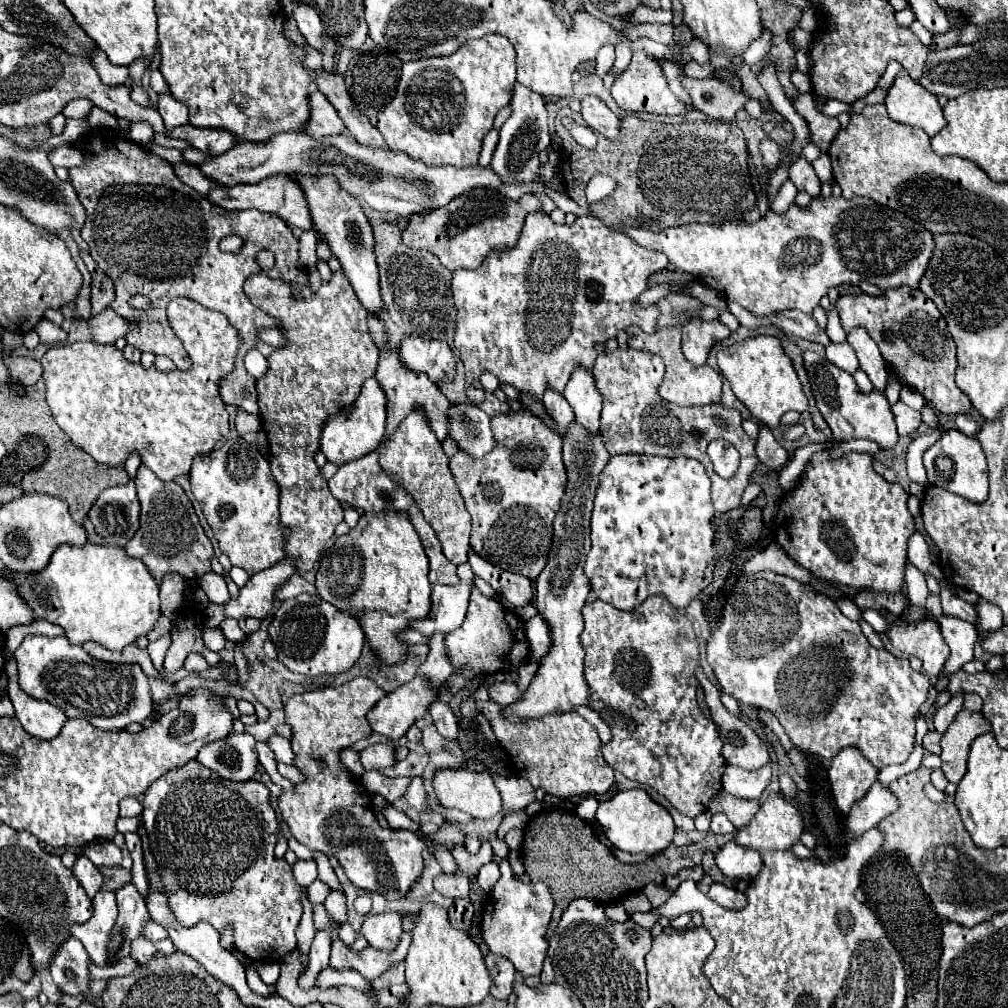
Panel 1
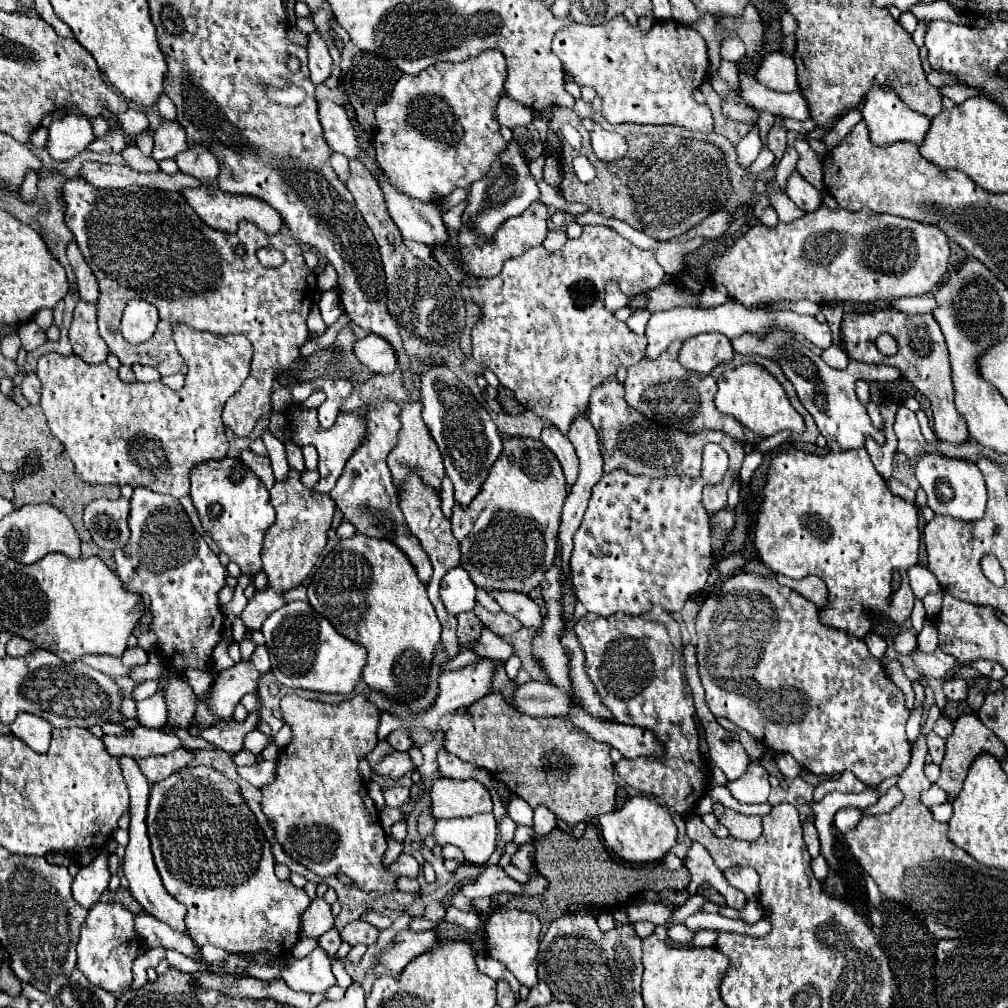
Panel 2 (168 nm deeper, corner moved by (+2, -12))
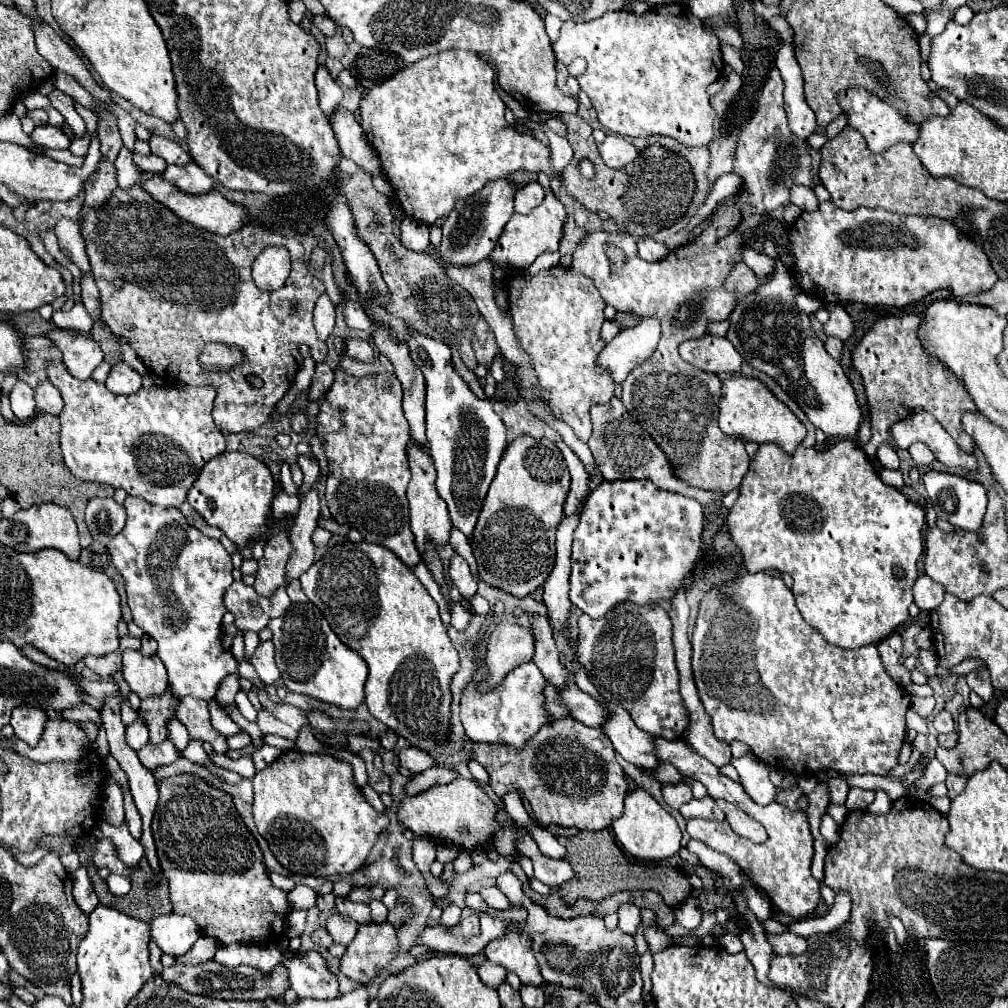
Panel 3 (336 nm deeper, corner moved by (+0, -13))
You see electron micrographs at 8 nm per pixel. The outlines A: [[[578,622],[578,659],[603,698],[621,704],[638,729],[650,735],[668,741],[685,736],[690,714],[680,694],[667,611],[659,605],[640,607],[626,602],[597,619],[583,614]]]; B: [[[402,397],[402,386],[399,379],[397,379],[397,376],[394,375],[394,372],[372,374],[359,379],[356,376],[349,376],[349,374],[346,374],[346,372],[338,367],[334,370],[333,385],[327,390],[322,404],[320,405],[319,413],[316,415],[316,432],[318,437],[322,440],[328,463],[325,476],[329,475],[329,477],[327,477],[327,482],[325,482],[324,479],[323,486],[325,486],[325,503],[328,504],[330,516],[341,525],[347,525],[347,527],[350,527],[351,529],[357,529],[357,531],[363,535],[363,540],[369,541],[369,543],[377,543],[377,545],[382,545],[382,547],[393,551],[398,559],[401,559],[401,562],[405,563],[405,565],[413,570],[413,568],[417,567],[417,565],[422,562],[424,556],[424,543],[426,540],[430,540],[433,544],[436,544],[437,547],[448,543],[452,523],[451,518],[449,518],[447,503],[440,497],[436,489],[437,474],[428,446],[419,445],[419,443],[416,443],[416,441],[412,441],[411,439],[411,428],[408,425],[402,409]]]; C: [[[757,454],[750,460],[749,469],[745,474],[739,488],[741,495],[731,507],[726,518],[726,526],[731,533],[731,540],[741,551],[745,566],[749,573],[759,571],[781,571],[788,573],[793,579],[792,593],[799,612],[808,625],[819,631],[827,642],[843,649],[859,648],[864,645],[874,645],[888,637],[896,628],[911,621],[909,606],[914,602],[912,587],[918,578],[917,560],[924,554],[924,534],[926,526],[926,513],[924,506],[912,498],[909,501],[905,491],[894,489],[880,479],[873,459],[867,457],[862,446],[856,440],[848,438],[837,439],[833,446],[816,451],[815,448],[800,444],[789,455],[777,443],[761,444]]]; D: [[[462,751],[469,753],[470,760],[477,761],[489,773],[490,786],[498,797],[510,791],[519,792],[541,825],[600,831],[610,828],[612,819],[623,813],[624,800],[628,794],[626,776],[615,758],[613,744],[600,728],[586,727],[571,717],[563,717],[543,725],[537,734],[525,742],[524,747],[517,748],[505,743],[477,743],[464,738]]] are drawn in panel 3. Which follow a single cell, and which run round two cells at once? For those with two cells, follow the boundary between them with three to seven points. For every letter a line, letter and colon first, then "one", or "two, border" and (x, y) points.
A: one
B: two, border (411, 441), (405, 452), (410, 472), (405, 495), (410, 530), (422, 556)
C: one
D: one

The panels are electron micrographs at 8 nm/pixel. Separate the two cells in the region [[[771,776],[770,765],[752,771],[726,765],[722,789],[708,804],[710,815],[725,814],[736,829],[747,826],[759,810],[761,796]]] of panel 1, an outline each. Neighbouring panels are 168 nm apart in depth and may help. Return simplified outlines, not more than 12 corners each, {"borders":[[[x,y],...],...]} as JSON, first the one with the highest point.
{"borders":[[[726,765],[722,789],[744,800],[761,800],[770,765],[744,770]],[[723,789],[710,800],[710,815],[725,814],[736,829],[749,824],[761,800]]]}

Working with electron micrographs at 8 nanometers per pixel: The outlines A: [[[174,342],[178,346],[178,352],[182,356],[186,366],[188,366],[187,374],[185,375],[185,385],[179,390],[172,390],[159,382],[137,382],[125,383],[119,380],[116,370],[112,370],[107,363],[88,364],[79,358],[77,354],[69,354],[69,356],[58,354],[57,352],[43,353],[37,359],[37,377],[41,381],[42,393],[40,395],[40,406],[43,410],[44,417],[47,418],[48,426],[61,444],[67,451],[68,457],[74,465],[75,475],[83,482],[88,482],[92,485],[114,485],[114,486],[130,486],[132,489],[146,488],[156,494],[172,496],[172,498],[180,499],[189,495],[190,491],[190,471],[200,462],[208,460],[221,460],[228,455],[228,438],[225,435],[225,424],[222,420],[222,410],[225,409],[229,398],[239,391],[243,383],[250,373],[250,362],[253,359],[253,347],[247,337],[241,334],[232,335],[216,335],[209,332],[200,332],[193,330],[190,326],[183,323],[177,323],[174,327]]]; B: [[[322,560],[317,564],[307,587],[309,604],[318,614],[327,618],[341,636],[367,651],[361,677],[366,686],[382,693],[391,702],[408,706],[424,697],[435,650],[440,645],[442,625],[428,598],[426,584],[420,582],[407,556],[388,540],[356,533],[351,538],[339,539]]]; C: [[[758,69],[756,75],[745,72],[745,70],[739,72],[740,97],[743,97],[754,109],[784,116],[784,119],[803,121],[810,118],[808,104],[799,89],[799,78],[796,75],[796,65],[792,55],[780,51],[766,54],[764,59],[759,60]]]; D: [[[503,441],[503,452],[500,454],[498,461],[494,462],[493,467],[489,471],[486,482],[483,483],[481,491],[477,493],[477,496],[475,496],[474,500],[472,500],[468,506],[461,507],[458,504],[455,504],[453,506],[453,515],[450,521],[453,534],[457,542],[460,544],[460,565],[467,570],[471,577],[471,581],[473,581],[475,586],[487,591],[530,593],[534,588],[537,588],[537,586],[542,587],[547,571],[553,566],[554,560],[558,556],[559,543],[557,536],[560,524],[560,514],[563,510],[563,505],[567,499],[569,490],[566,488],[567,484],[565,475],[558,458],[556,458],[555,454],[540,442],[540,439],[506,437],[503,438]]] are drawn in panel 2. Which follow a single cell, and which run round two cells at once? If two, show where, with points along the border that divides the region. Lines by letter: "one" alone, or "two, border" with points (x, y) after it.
A: one
B: one
C: two, border (755, 76), (776, 91), (799, 90)
D: one

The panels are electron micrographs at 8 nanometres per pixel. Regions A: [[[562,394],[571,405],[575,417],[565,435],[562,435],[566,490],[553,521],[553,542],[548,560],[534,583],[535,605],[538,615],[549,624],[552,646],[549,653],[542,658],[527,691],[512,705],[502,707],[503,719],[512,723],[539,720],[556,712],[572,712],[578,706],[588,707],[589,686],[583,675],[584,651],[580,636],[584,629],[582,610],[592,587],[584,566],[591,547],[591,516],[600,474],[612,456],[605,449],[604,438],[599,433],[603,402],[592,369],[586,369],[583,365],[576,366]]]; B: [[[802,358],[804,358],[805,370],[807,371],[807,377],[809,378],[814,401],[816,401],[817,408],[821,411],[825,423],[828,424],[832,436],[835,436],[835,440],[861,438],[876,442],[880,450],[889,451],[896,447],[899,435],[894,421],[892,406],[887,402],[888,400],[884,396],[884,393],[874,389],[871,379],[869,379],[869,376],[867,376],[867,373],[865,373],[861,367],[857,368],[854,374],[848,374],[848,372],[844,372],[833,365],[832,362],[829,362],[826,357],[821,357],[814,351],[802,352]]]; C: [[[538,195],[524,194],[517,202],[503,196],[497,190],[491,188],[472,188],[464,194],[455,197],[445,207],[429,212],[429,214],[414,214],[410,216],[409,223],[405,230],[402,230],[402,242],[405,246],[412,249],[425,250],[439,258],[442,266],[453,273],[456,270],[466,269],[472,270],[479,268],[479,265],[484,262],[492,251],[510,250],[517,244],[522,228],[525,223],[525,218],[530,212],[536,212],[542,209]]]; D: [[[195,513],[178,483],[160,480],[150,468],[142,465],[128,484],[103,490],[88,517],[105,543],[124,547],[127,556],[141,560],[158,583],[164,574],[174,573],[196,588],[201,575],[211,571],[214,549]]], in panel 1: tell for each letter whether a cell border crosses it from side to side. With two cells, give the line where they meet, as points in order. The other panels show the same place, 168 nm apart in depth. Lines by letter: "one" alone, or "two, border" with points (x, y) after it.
A: two, border (573, 421), (576, 421), (587, 431), (598, 432)
B: two, border (852, 374), (855, 384), (861, 390), (868, 392), (873, 389)
C: one
D: two, border (134, 479), (135, 492), (140, 504), (139, 524), (133, 536), (123, 546)

